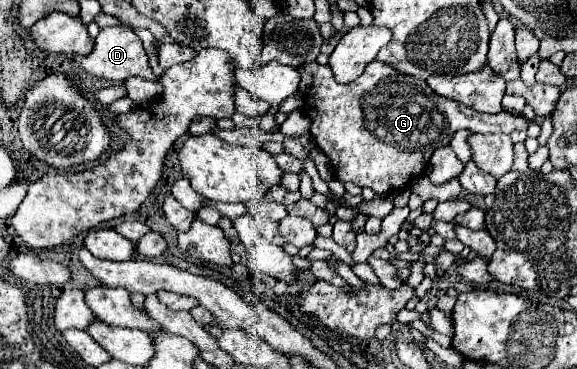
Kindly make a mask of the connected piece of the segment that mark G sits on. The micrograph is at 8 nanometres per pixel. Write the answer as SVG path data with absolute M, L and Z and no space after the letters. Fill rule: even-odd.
M374 60L370 62L364 72L350 84L340 84L334 78L334 72L326 66L320 66L316 62L306 64L306 70L314 74L314 82L310 88L310 106L306 106L306 114L312 120L310 134L318 142L318 148L326 154L336 178L346 184L354 182L358 186L368 186L376 194L390 194L392 190L402 190L406 184L420 174L424 174L426 164L434 152L434 148L444 146L450 142L456 130L470 128L474 132L504 132L510 134L514 130L528 130L530 120L524 116L514 116L510 112L500 114L482 114L474 112L472 108L466 108L464 104L458 104L454 100L448 100L444 96L438 96L424 80L406 76L396 72L394 68ZM360 124L360 132L352 126Z

